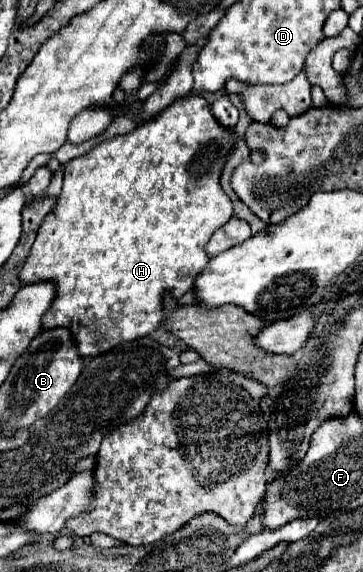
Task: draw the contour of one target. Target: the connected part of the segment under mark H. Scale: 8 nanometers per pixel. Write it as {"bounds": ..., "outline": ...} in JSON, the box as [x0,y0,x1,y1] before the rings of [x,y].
{"bounds":[19,96,233,358],"outline":[[[183,96],[183,98],[177,98],[171,106],[167,106],[155,120],[135,128],[129,134],[105,140],[103,144],[95,146],[85,156],[73,158],[71,162],[67,162],[63,190],[57,198],[57,204],[43,218],[37,238],[25,260],[25,266],[19,272],[19,280],[23,284],[35,284],[35,282],[53,282],[55,284],[55,298],[51,302],[51,308],[47,310],[47,314],[41,320],[43,328],[45,330],[69,328],[69,332],[73,334],[73,338],[77,342],[77,352],[83,358],[93,358],[93,356],[105,354],[105,352],[113,350],[119,342],[131,342],[135,338],[143,338],[143,336],[151,334],[153,330],[157,330],[157,326],[163,322],[165,294],[171,294],[173,298],[181,298],[185,292],[189,292],[193,288],[193,282],[195,282],[199,270],[203,270],[203,266],[207,266],[207,262],[209,262],[209,256],[205,254],[205,244],[209,242],[213,232],[219,230],[233,216],[233,204],[225,196],[223,188],[219,186],[219,174],[223,170],[225,158],[231,152],[231,148],[233,148],[233,134],[213,118],[207,100],[201,96]]]}

